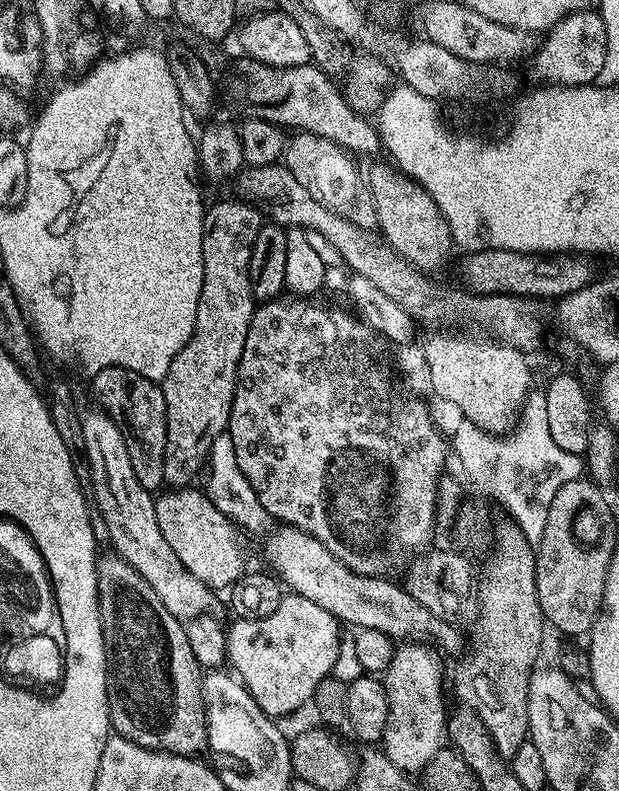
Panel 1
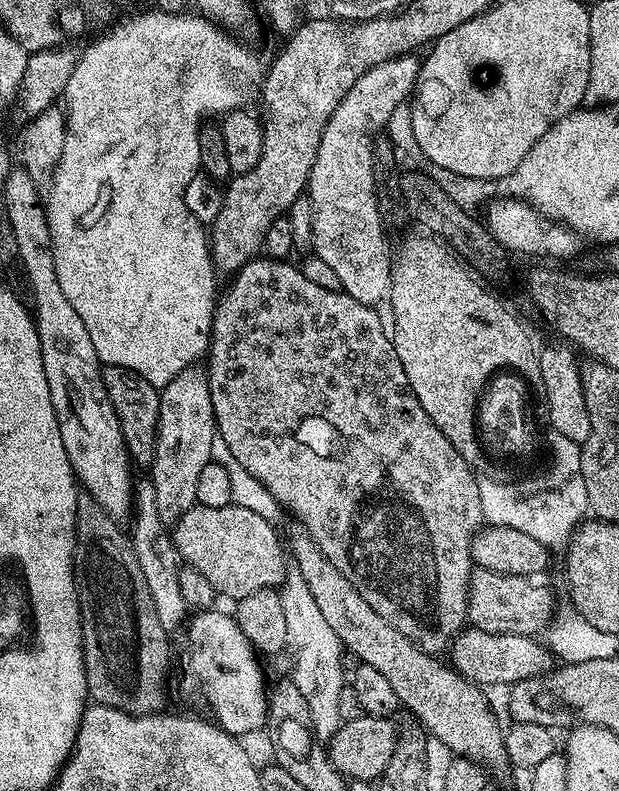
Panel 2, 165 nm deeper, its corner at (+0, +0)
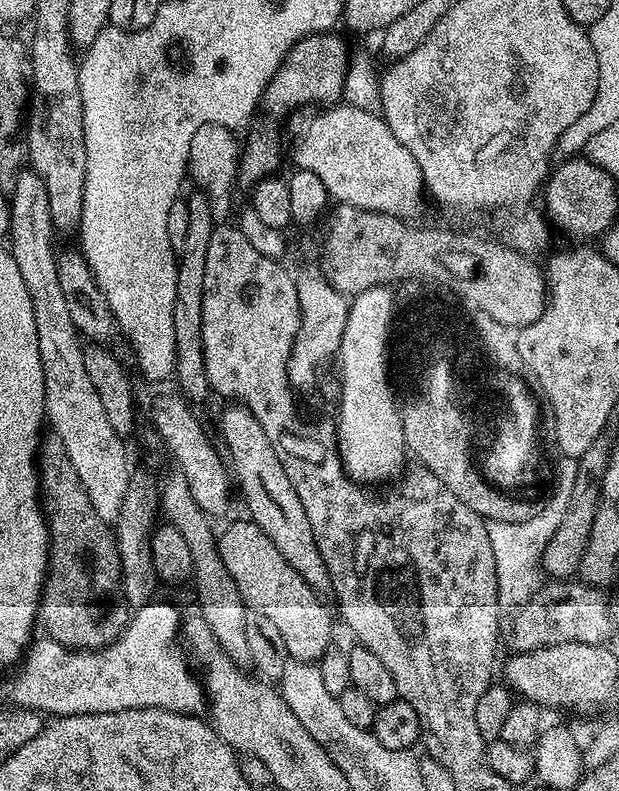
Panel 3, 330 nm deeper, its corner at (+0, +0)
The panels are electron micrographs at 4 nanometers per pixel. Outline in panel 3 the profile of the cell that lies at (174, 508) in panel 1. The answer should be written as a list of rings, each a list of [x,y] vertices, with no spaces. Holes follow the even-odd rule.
[[[250,518],[236,520],[223,533],[219,533],[216,545],[220,551],[222,562],[226,570],[230,570],[230,578],[234,578],[234,586],[238,586],[238,594],[242,594],[244,604],[248,609],[254,612],[266,614],[270,622],[278,626],[278,631],[282,633],[282,638],[286,642],[286,650],[292,660],[300,660],[304,664],[311,664],[319,661],[319,656],[328,648],[328,643],[332,640],[332,616],[328,613],[328,608],[323,604],[321,597],[313,590],[306,581],[278,554],[274,547],[274,542],[262,534],[262,530]]]

